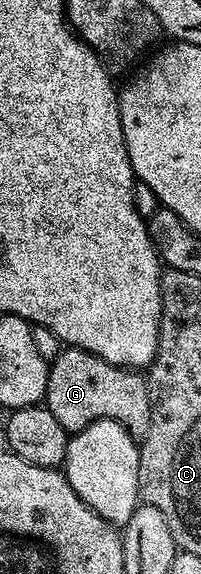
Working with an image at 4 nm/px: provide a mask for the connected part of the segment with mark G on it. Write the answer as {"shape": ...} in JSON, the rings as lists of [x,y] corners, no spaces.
{"shape":[[[64,347],[48,367],[45,406],[69,434],[98,420],[115,420],[136,438],[149,434],[151,403],[146,379],[138,371],[119,368],[80,348]]]}

